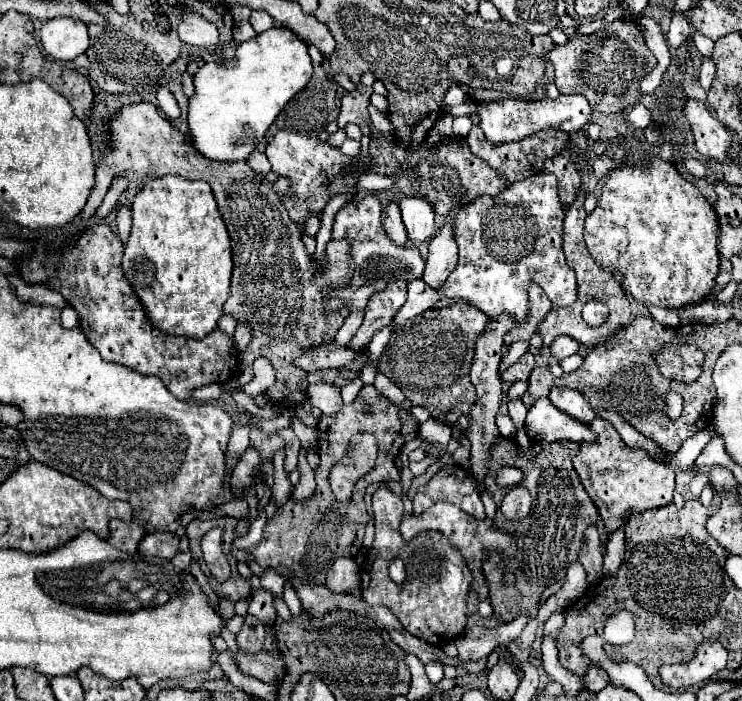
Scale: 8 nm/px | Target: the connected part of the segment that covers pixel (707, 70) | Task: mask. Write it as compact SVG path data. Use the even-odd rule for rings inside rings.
M703 58L701 70L699 70L699 82L701 82L701 86L703 86L705 90L711 88L711 84L713 84L713 80L715 80L715 72L717 72L715 62L713 62L711 58Z

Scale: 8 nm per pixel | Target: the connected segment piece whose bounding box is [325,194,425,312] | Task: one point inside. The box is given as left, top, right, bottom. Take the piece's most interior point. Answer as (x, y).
(377, 260)

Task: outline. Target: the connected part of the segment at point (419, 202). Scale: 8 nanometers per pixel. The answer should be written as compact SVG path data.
M407 196L399 200L403 214L403 224L407 228L409 240L415 244L427 242L435 232L435 212L427 200L421 196Z

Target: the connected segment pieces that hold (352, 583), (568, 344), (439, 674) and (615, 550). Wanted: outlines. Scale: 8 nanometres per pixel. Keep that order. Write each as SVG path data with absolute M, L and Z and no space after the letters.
M341 556L339 560L335 560L327 572L325 584L331 588L331 592L349 592L349 594L361 598L359 588L355 588L359 584L359 568L353 562L353 558Z
M557 336L549 348L557 360L563 360L563 358L567 358L579 350L579 342L573 340L571 336Z
M431 660L429 664L425 664L425 672L427 672L427 678L433 682L433 684L439 684L443 680L443 670L445 670L447 664L443 664L441 660Z
M625 526L617 528L617 530L609 536L609 540L607 540L607 544L605 544L605 564L603 564L605 576L613 576L613 574L619 570L619 566L621 566L623 550L625 550L625 546L623 546L623 542L625 542L625 530L623 530L623 528L625 528Z

